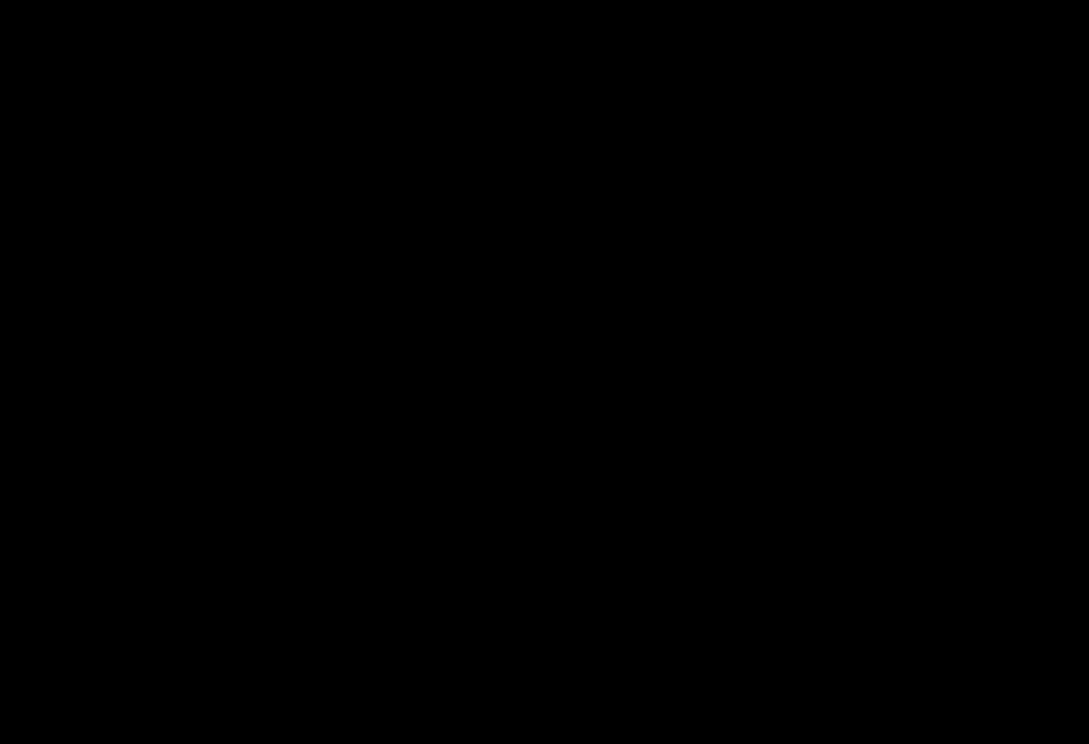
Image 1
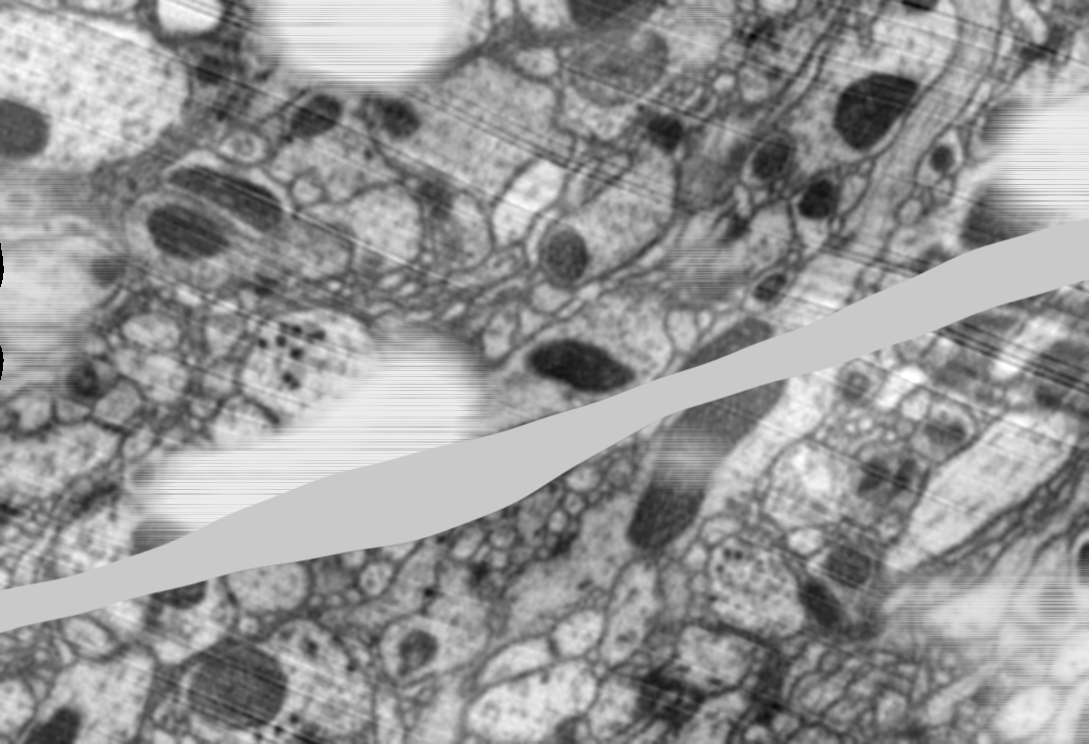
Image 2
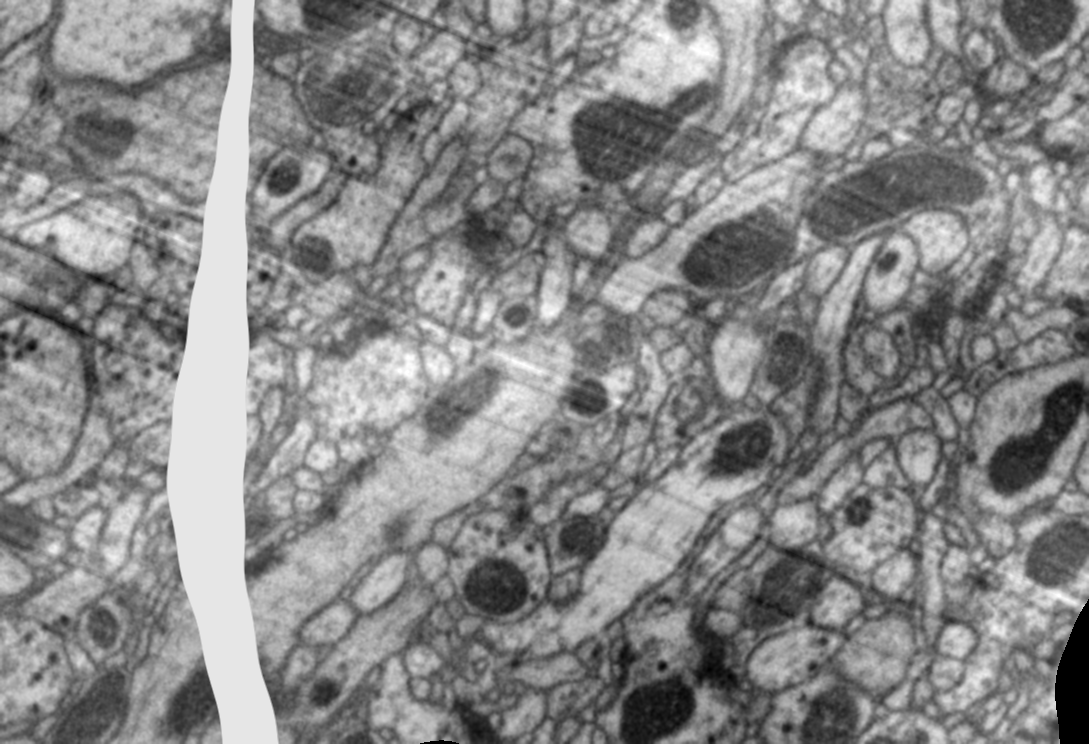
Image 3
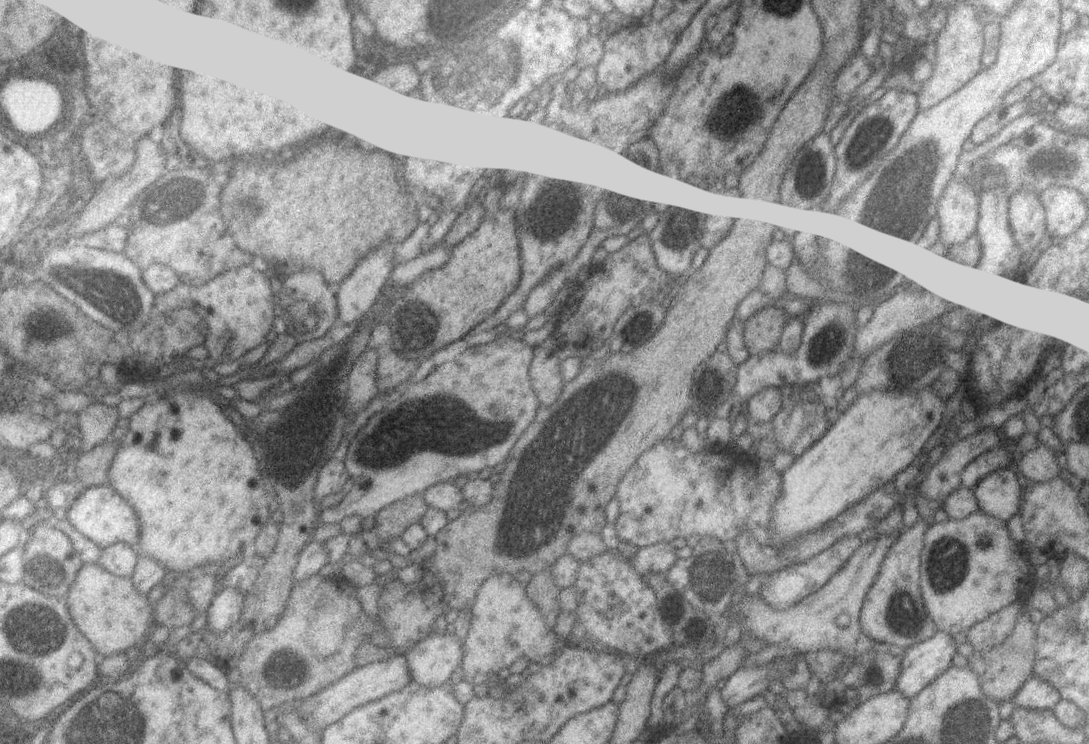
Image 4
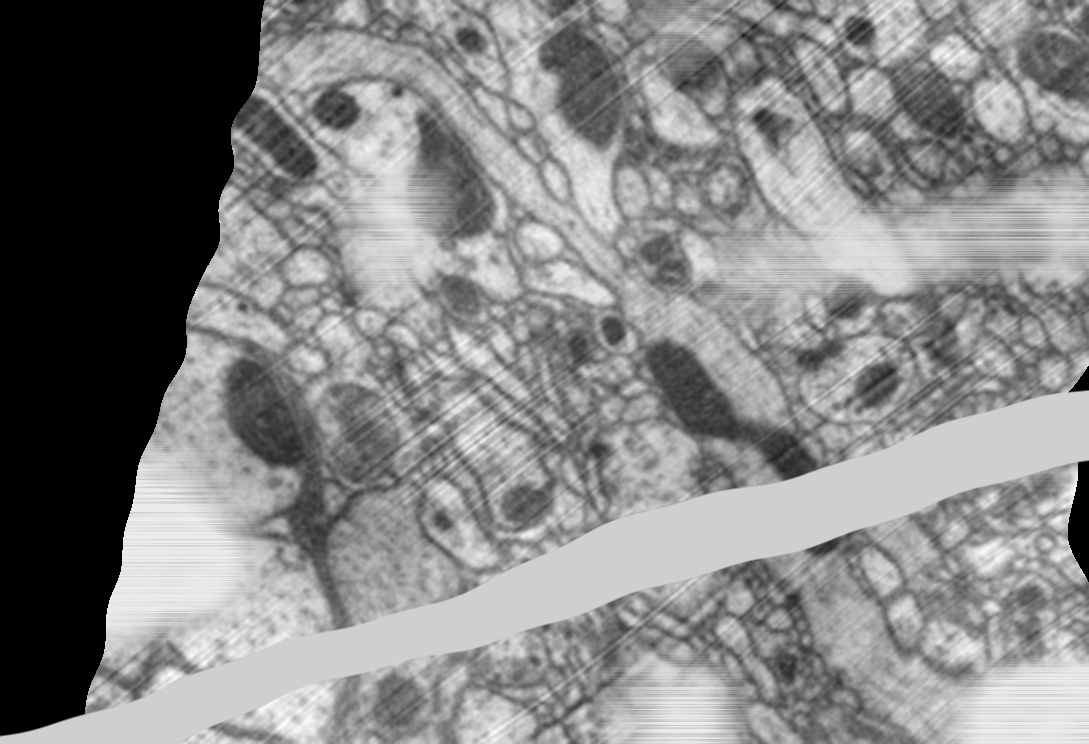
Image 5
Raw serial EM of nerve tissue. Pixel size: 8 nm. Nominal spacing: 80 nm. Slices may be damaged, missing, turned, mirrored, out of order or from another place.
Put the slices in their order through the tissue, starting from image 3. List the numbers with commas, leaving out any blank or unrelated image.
3, 5, 2, 4

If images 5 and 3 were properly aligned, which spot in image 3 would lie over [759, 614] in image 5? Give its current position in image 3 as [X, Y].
[311, 480]

